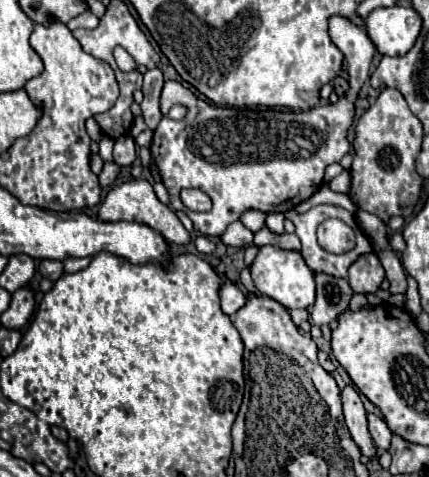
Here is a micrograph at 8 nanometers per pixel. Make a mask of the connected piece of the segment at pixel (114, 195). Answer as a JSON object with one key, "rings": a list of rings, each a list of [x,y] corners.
{"rings":[[[135,179],[135,181],[113,187],[99,207],[99,219],[101,221],[135,221],[135,223],[149,225],[151,229],[161,233],[165,237],[165,241],[177,243],[177,245],[187,245],[191,241],[189,231],[181,225],[175,211],[171,211],[167,205],[161,205],[161,201],[157,199],[157,195],[153,191],[153,185],[149,181]]]}

